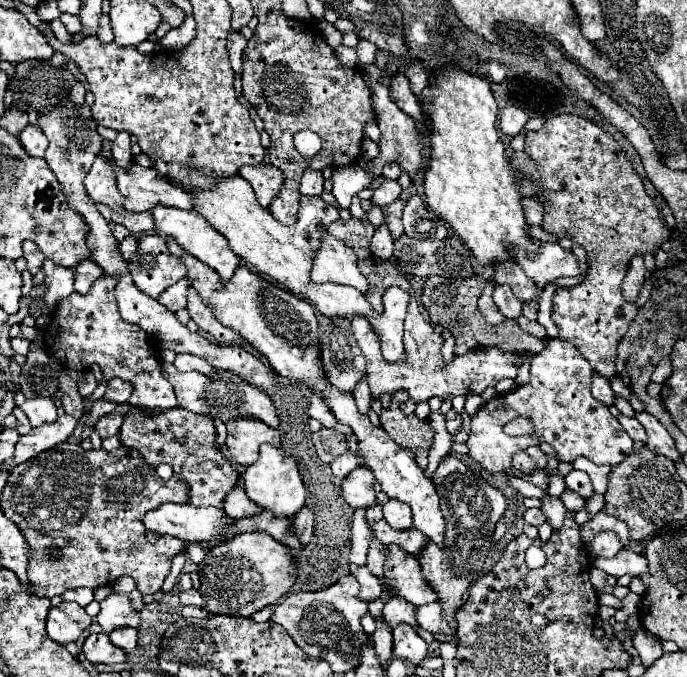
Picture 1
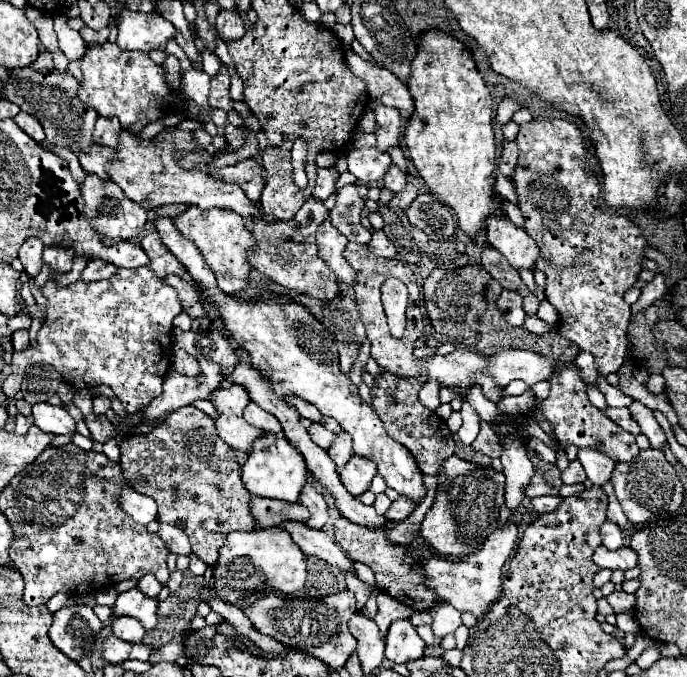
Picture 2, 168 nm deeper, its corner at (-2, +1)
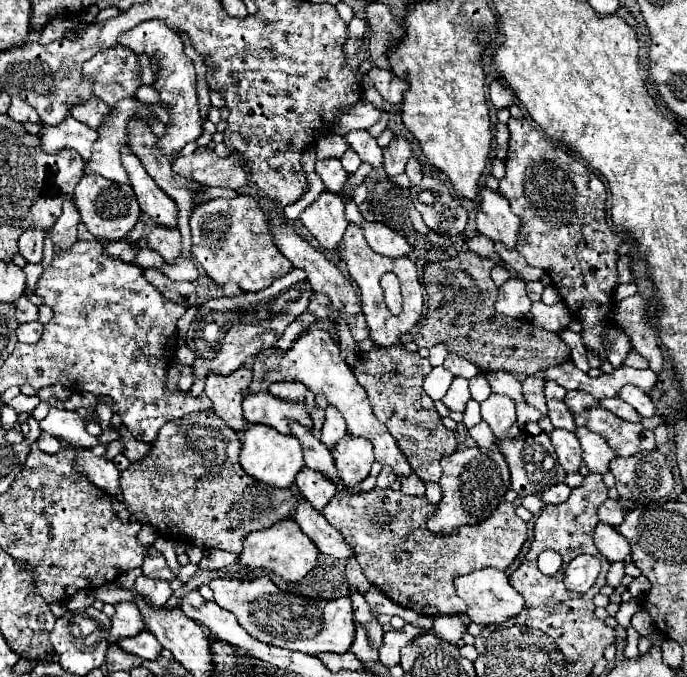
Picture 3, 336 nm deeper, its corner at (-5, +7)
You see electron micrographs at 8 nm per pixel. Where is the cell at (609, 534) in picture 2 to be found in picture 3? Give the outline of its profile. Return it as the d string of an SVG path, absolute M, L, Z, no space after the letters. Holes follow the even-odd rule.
M607 499L607 501L599 507L597 517L599 517L599 523L609 525L609 527L613 527L613 529L615 529L615 527L619 527L619 525L623 523L625 513L623 513L623 509L621 509L621 505L619 505L617 501Z

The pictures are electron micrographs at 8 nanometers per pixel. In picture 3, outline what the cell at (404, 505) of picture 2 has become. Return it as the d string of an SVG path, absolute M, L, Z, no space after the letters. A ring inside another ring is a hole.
M415 473L409 475L409 477L403 477L399 481L401 481L401 493L415 495L415 497L423 497L425 495L425 483Z

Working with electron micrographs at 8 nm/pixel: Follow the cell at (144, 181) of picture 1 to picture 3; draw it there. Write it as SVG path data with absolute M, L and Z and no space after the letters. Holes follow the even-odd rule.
M67 117L61 125L43 127L41 145L47 153L59 149L75 149L85 161L91 159L91 147L97 141L97 133L73 117Z

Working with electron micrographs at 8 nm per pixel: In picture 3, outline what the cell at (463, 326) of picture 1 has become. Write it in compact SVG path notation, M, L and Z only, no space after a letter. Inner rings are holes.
M473 251L425 265L423 283L427 287L427 309L411 331L415 343L427 349L435 343L445 343L447 351L455 351L483 371L503 369L533 375L537 369L569 361L571 347L557 333L535 327L527 319L513 319L495 311L497 287L491 281L491 269L493 261L483 259Z

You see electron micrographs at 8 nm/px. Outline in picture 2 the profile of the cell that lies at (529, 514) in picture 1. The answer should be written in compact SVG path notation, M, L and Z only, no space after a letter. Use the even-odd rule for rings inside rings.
M560 495L558 497L540 497L540 499L532 499L530 505L536 513L552 513L558 509L560 501L562 501Z

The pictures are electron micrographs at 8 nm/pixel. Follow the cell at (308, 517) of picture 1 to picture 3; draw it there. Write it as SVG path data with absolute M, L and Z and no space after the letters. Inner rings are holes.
M303 467L303 471L297 475L295 485L299 487L299 493L317 511L323 511L327 507L327 503L337 495L337 487L329 479L323 479L323 475L319 475L317 471L311 471L307 467Z

